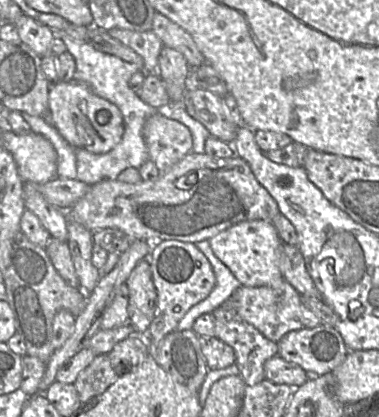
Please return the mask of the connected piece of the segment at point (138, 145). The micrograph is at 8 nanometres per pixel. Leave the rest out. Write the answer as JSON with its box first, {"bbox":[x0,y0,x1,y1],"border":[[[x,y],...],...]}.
{"bbox":[55,31,158,186],"border":[[[55,31],[65,43],[67,50],[73,55],[76,62],[75,77],[85,83],[96,95],[115,104],[124,118],[124,134],[120,143],[105,154],[93,154],[84,149],[74,149],[77,166],[77,180],[92,186],[103,180],[116,180],[118,175],[128,168],[139,169],[147,160],[149,153],[143,136],[143,128],[149,117],[158,110],[145,103],[129,87],[131,76],[142,69],[136,64],[129,63],[115,55],[95,49],[87,42],[78,42],[63,31]]]}

